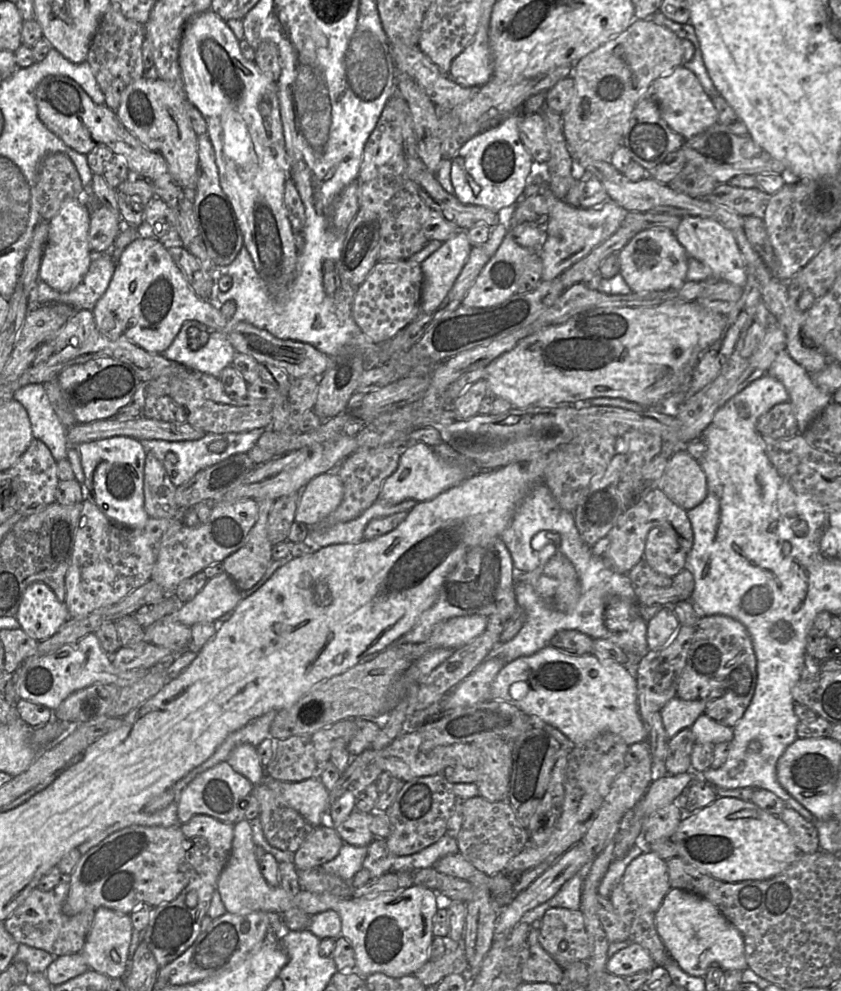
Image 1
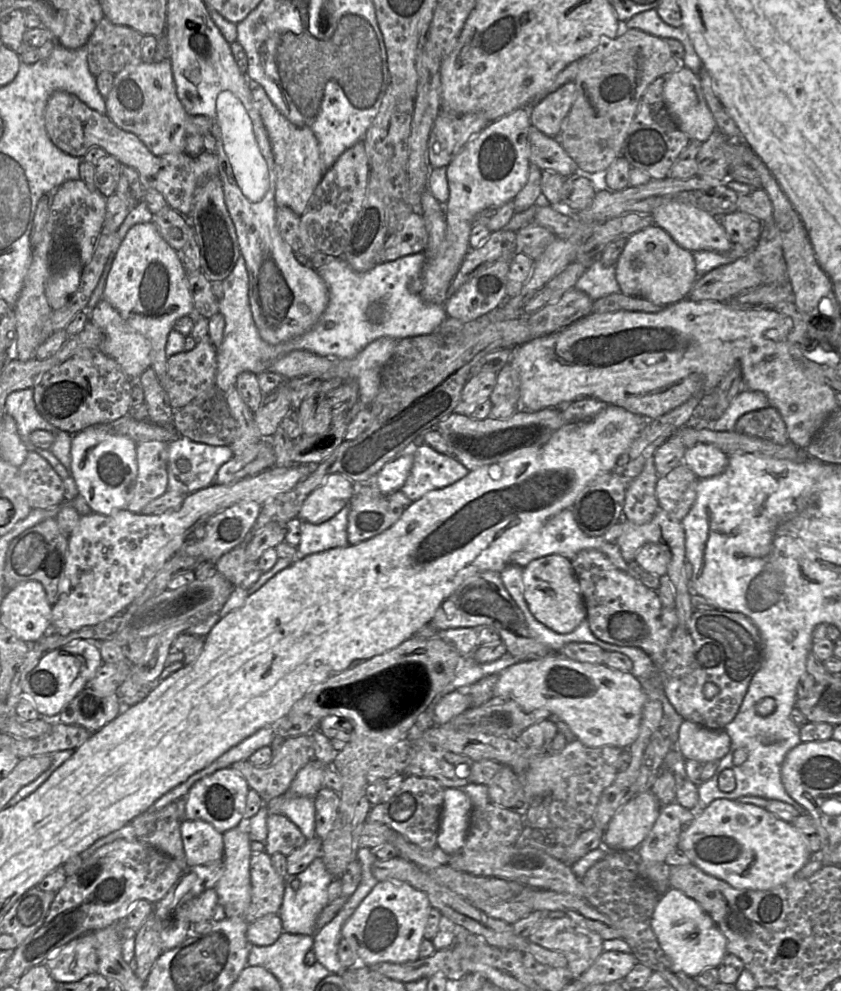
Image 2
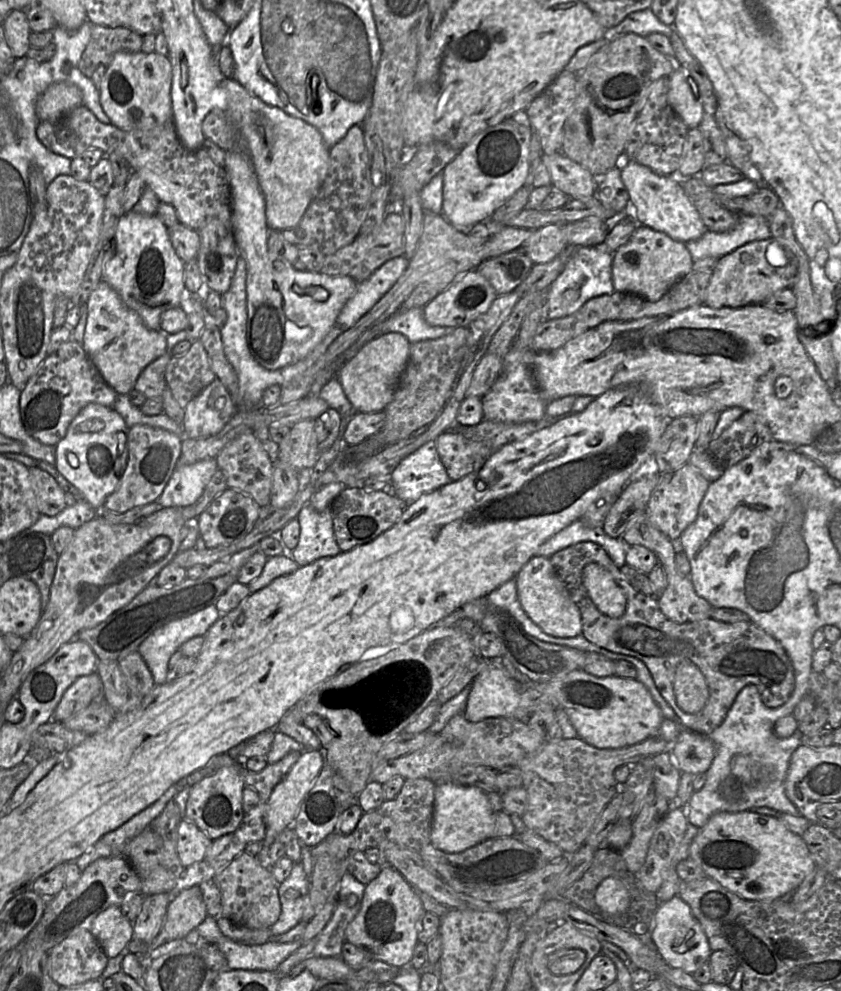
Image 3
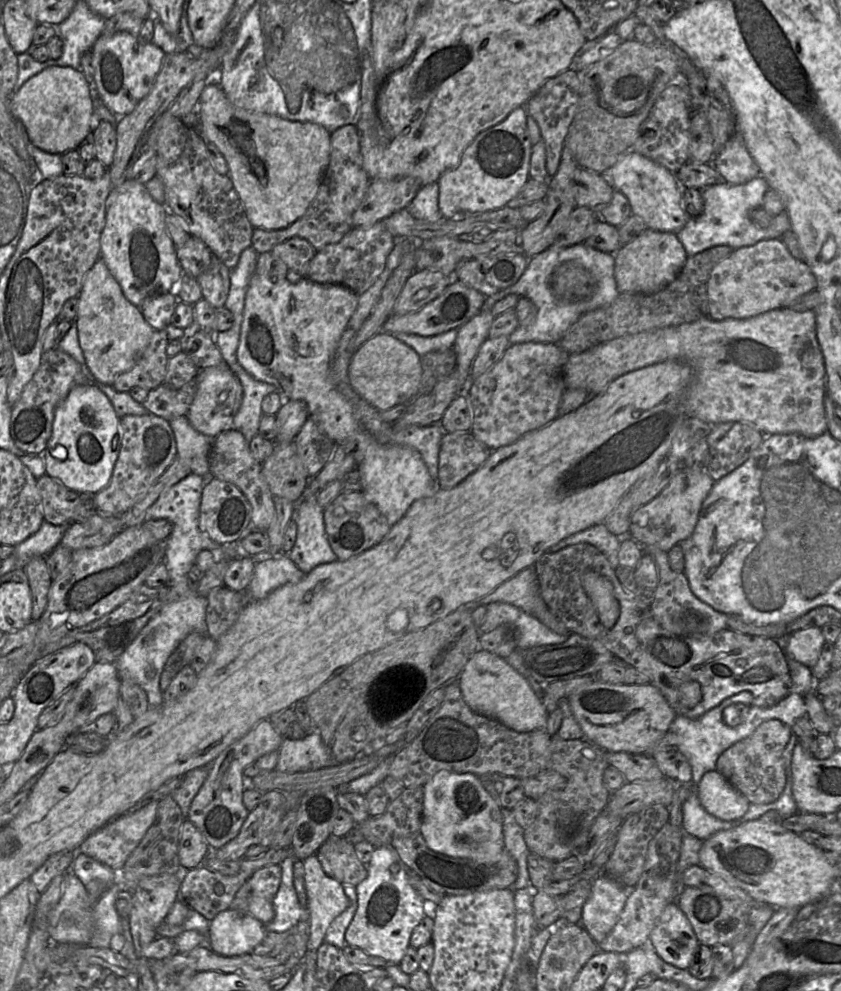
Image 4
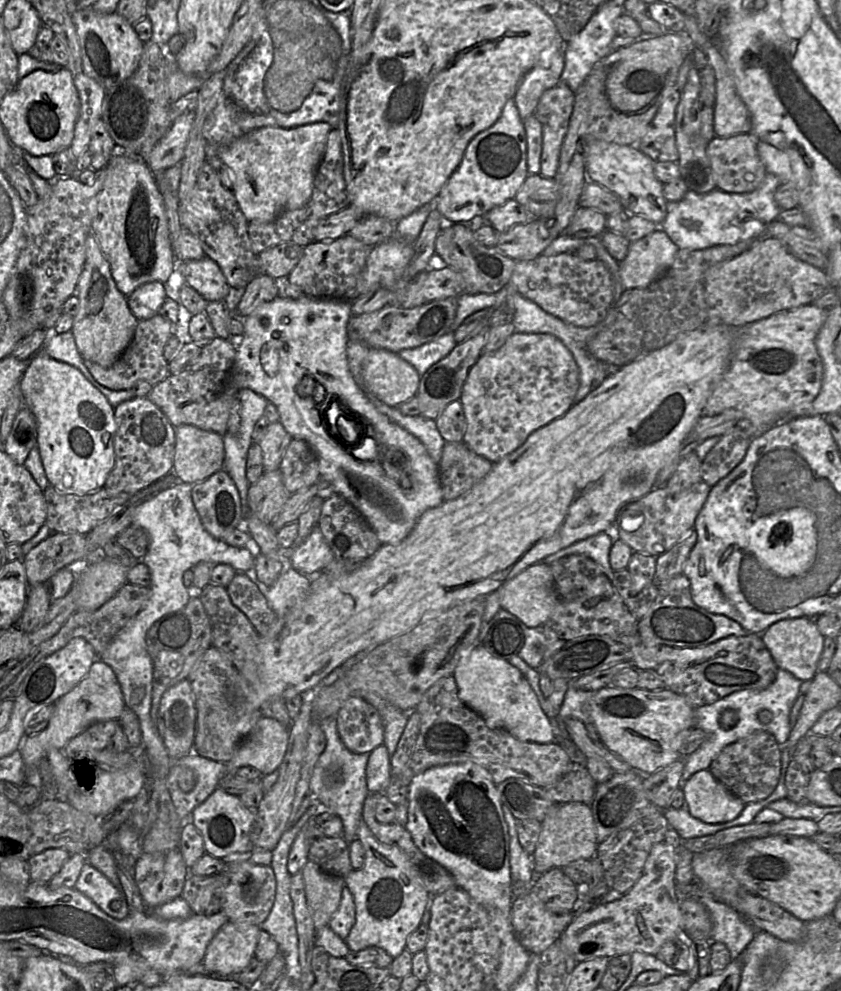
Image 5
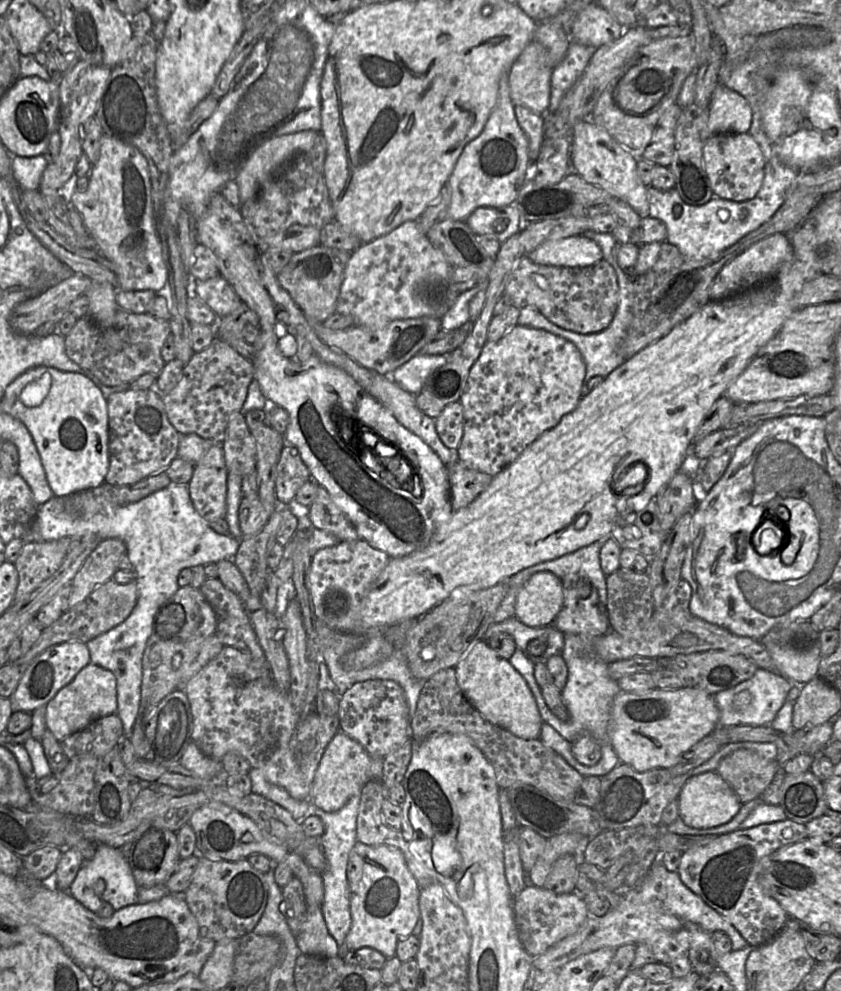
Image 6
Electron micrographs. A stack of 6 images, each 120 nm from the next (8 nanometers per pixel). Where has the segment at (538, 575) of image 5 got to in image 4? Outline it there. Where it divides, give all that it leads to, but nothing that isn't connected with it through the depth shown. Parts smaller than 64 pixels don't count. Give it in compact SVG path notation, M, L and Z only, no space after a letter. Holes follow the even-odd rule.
M528 567L514 575L509 580L502 583L489 595L465 605L473 611L478 606L486 606L494 602L511 604L520 610L537 616L540 609L547 609L547 605L540 596L538 579L534 567Z

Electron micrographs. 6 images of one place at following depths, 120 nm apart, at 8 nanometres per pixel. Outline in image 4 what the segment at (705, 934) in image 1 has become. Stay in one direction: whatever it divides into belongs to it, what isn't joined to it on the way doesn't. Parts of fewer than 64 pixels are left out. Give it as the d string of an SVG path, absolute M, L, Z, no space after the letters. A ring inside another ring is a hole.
M677 902L667 905L653 927L649 944L666 963L688 970L699 941Z

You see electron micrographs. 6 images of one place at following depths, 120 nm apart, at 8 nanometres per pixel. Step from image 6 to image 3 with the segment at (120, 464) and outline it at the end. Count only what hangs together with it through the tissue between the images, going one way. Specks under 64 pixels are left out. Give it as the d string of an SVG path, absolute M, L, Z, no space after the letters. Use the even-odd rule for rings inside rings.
M134 425L127 434L127 465L114 492L103 506L115 513L124 513L134 507L157 501L167 485L181 452L182 440L175 434L147 425Z

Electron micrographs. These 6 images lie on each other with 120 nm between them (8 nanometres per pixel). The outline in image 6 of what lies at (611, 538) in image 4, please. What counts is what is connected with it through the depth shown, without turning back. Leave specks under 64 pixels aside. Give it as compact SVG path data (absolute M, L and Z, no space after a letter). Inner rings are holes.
M596 542L557 559L539 563L536 565L536 573L537 571L548 571L560 578L561 581L569 575L586 578L597 590L601 604L606 607L607 576L600 566L601 546L602 542Z

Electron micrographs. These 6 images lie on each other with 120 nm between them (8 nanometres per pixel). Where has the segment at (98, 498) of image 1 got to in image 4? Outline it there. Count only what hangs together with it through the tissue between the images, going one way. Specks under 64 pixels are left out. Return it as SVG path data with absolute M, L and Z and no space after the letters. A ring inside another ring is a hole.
M95 385L70 390L54 414L51 437L43 450L45 474L79 493L98 493L108 486L121 445L121 429L108 397Z

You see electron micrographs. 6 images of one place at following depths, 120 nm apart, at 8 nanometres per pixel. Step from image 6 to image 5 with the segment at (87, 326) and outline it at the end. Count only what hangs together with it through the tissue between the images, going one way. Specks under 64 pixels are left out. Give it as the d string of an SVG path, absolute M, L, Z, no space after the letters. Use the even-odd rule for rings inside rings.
M159 314L147 320L139 320L131 342L116 362L109 367L102 367L84 360L84 365L98 383L113 391L131 389L141 380L154 386L169 376L169 362L164 358L163 352L171 331L172 325Z

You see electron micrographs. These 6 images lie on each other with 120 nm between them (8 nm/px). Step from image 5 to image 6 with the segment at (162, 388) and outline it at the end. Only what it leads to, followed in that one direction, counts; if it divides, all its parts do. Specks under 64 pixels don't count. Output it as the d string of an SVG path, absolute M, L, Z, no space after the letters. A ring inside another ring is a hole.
M214 338L207 348L192 355L178 383L162 398L167 419L180 436L193 433L212 442L222 443L229 420L235 412L241 410L252 380L252 362L243 358L224 341Z

